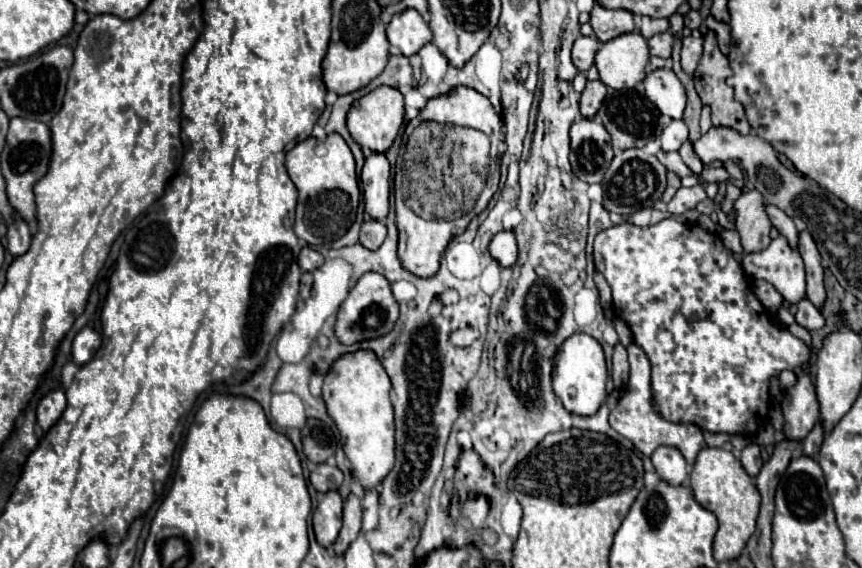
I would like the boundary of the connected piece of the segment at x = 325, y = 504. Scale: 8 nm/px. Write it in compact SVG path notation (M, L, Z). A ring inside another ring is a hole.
M328 491L312 515L314 535L322 547L332 545L338 537L342 527L342 503L344 501L338 491Z

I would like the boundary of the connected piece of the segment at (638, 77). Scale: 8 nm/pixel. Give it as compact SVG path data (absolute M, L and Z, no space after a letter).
M640 33L606 41L596 53L600 81L612 89L632 89L646 77L648 57L648 45Z

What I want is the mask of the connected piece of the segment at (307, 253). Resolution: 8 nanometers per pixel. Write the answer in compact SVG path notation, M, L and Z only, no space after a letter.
M304 247L304 249L300 251L298 265L300 265L302 271L314 271L314 269L318 269L322 263L324 263L324 255L322 255L322 253L318 253L318 251L310 249L310 247Z

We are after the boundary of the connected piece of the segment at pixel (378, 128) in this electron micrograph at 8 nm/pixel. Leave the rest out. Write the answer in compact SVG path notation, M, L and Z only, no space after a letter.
M376 87L374 91L360 97L356 103L352 103L348 111L348 131L352 139L370 151L384 153L396 139L400 127L404 121L404 101L402 93L394 87Z

